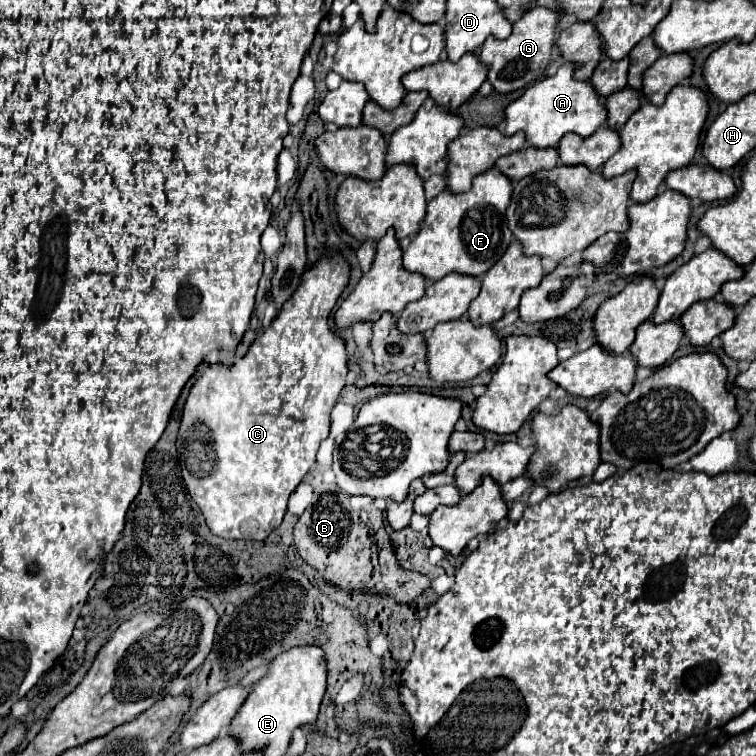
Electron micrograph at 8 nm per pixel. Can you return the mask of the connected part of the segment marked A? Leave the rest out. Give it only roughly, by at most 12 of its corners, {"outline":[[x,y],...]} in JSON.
{"outline":[[566,63],[506,107],[504,135],[558,147],[606,123],[604,99]]}

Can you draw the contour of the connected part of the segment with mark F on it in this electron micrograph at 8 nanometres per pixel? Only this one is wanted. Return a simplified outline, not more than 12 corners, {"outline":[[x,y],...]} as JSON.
{"outline":[[494,167],[428,203],[404,267],[482,277],[514,239]]}

